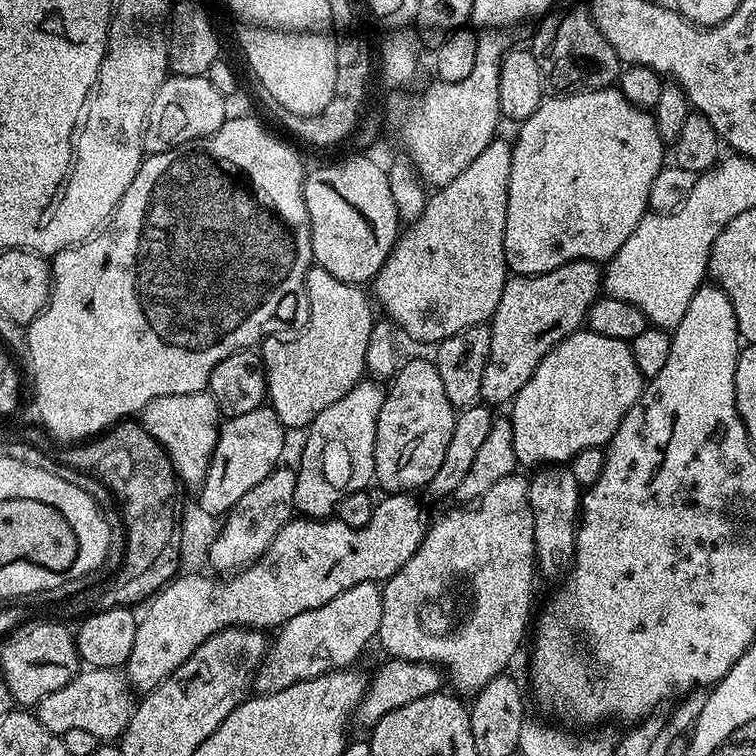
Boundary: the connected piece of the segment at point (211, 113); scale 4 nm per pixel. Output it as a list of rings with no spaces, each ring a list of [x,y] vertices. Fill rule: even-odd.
[[[169,75],[158,86],[158,94],[154,94],[154,102],[150,102],[148,121],[144,123],[144,151],[151,154],[154,152],[169,152],[171,148],[177,148],[188,144],[191,140],[213,136],[218,129],[229,119],[230,111],[226,105],[226,98],[218,90],[214,90],[207,76],[178,76]]]

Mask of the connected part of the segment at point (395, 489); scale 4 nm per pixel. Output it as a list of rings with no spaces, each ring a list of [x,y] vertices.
[[[431,359],[401,363],[387,385],[376,423],[375,483],[380,483],[388,494],[412,494],[417,491],[415,488],[427,489],[434,474],[438,474],[438,466],[442,466],[442,458],[446,458],[456,413]]]

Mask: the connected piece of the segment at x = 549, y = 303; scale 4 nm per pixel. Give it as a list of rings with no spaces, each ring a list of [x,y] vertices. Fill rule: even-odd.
[[[575,260],[569,264],[558,266],[549,272],[537,276],[509,275],[502,298],[498,298],[498,306],[494,310],[490,321],[492,333],[490,334],[490,354],[486,362],[486,370],[482,370],[482,390],[480,400],[485,405],[507,405],[516,399],[516,395],[530,382],[538,362],[546,358],[552,345],[562,342],[571,332],[581,331],[582,325],[588,319],[591,306],[602,292],[602,268],[594,260]]]

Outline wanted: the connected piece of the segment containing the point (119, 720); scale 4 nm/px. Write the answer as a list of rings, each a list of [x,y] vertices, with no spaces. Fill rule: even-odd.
[[[89,668],[77,672],[76,676],[62,690],[54,690],[40,699],[35,705],[34,715],[46,726],[46,730],[57,734],[64,732],[85,732],[88,736],[97,736],[100,742],[119,741],[120,735],[132,717],[134,696],[119,671],[111,668]]]

